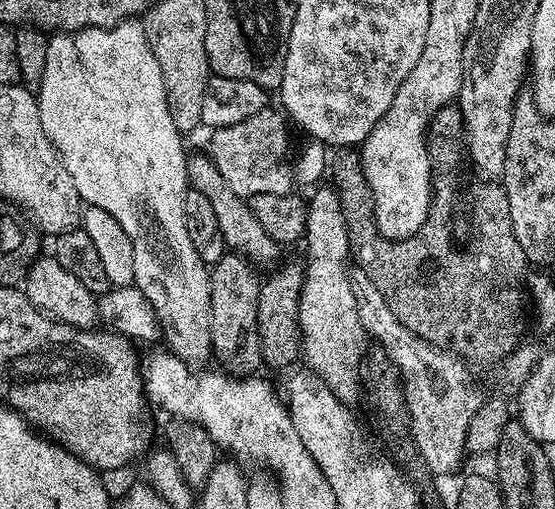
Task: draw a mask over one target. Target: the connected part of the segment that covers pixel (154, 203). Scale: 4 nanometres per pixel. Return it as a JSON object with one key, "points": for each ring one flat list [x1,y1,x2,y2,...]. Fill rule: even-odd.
{"points":[[127,21,118,23,114,27,89,27,83,31,73,33,54,33,49,36,47,45,47,60,44,66,43,79,37,83,36,98,40,109,40,125,44,125,44,133,52,141,52,145,58,151,58,158,72,173,72,181,76,181,76,189,80,193,83,204,99,207,106,213,112,213,128,237,132,241,134,250,134,281,133,286,148,297,152,309,158,318,159,328,164,332,169,350,179,355,185,363,198,365,212,355,214,341,212,339,212,285,210,284,211,268,201,251,192,241,188,233,188,221,186,220,186,192,188,180,186,178,186,156,187,148,182,148,183,132,176,129,172,121,172,113,168,109,168,97,164,85,164,73,160,73,160,61,156,61,156,53,148,45,145,26,138,21]]}

